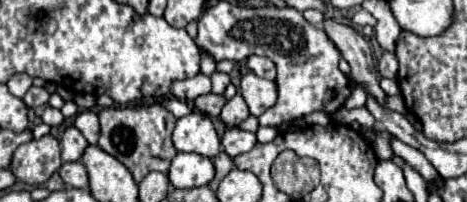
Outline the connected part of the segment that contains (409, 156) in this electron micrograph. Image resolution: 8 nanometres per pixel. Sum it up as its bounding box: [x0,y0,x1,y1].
[391,138,433,178]

